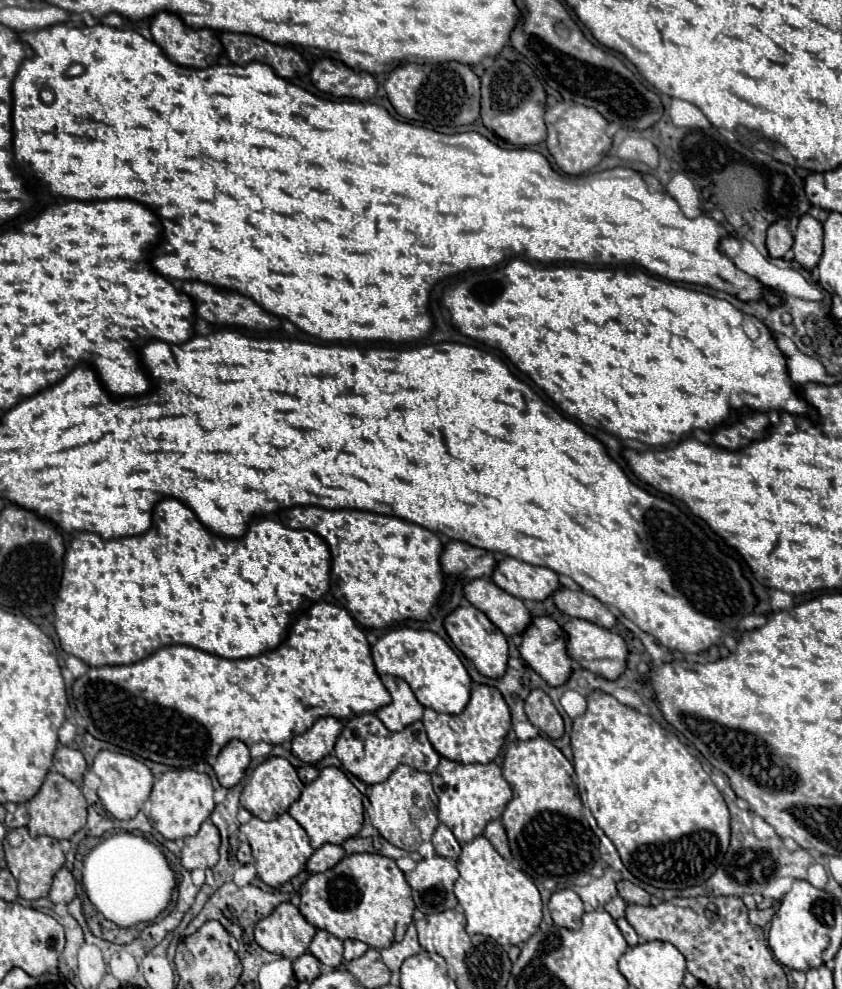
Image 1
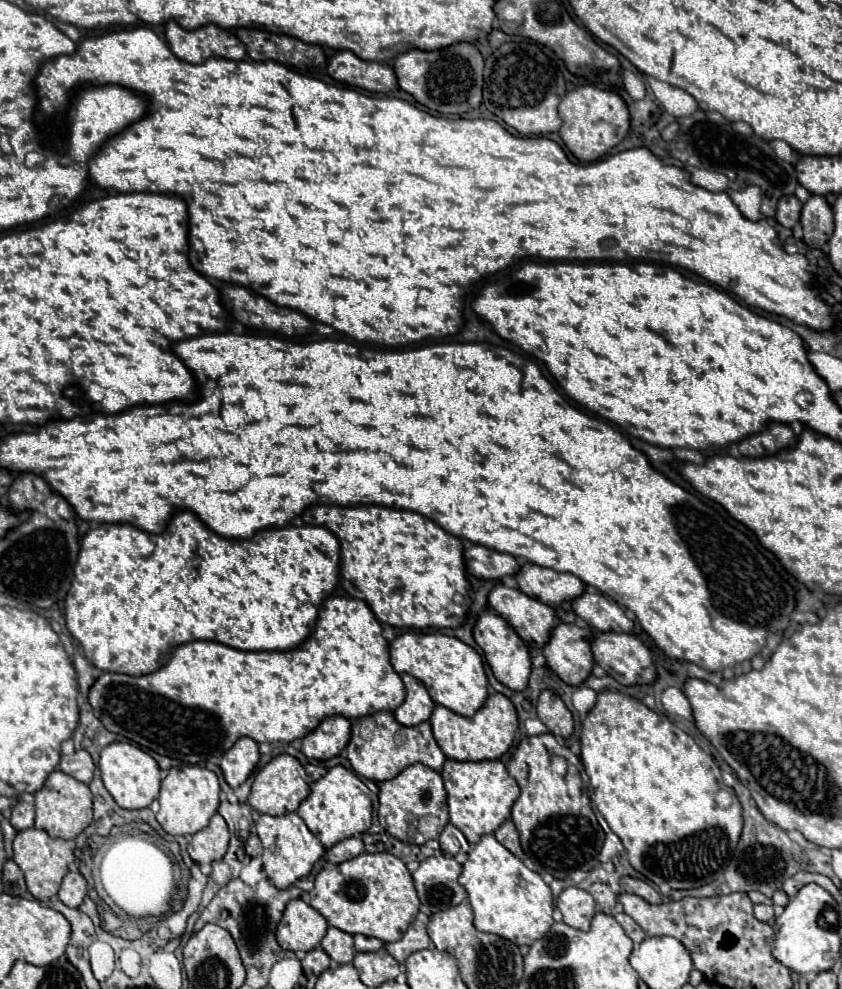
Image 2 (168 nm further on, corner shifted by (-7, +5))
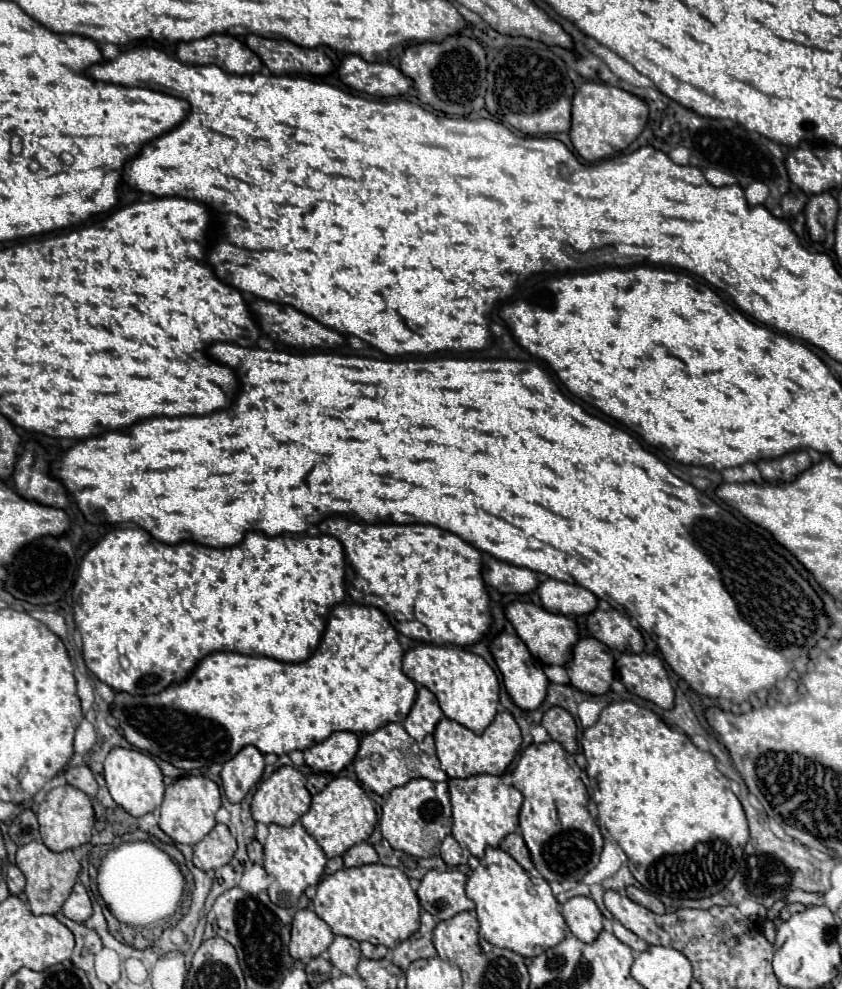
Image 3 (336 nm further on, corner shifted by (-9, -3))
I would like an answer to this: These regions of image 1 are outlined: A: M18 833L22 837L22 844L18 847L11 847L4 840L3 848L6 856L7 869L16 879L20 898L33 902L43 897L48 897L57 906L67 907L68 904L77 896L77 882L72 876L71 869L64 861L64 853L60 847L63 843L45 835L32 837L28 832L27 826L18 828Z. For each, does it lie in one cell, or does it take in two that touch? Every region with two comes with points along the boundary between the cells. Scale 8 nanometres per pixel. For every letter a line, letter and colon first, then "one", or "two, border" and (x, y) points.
A: two, border (66, 865), (63, 865), (53, 875), (47, 896)

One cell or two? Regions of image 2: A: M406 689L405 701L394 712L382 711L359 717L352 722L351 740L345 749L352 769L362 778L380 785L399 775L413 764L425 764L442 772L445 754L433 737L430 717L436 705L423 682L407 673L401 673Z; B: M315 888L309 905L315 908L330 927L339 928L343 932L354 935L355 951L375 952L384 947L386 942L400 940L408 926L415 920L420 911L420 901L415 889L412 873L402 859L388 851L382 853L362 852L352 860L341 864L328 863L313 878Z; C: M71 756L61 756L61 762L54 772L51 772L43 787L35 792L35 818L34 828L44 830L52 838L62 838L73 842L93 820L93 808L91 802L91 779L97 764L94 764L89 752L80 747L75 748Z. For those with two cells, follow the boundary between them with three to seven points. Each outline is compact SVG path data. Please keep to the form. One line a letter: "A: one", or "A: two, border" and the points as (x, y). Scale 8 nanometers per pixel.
A: two, border (394, 712), (394, 717), (404, 725), (417, 725), (422, 721), (429, 721)
B: two, border (354, 935), (362, 933), (378, 937), (384, 942)
C: two, border (57, 769), (72, 776), (87, 784)

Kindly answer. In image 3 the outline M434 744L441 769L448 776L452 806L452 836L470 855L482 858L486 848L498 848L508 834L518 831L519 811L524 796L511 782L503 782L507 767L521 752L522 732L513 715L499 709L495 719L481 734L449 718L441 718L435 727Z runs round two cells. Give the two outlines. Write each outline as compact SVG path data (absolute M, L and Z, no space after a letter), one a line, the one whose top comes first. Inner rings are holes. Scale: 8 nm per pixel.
M501 709L481 734L476 734L462 724L444 717L439 720L432 736L437 759L448 778L469 778L476 774L505 776L507 767L521 752L522 747L522 732L519 725L509 711Z
M476 774L469 778L448 778L447 785L452 806L452 836L470 855L482 858L486 848L498 848L508 834L518 831L519 811L524 796L505 776Z

